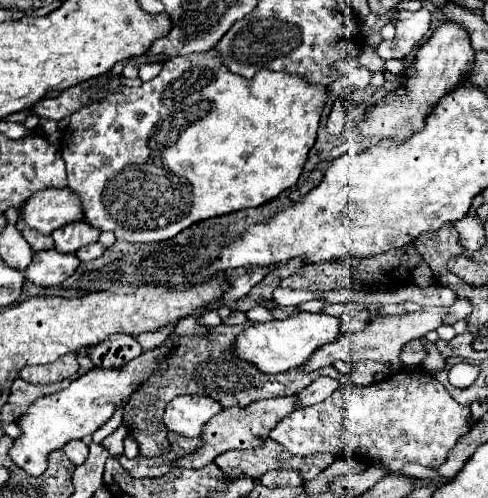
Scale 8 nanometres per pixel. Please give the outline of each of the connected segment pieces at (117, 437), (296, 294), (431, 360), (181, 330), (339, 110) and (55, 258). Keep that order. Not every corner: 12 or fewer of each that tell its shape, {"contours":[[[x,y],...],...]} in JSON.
{"contours":[[[119,428],[103,440],[113,456],[123,454],[123,438],[129,428]],[[277,288],[273,300],[279,306],[297,306],[319,298],[321,292]],[[421,339],[427,351],[423,367],[436,373],[445,367],[445,359],[436,345]],[[195,316],[177,322],[173,338],[207,336]],[[337,100],[327,120],[327,132],[341,136],[345,130],[343,102]],[[35,252],[25,278],[57,286],[79,266],[75,254]]]}

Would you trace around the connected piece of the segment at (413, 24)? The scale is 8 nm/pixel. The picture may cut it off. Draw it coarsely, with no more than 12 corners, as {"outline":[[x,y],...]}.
{"outline":[[399,10],[397,34],[381,44],[383,60],[407,58],[427,34],[431,12]]}

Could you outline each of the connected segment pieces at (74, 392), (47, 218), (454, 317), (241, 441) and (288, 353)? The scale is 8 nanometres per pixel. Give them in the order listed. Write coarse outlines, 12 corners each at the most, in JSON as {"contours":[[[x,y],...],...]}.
{"contours":[[[177,342],[95,368],[17,418],[11,460],[41,476],[53,450],[103,426]],[[49,188],[31,196],[25,224],[51,234],[85,220],[71,188]],[[455,300],[443,324],[465,320],[471,306],[467,300]],[[295,398],[221,410],[203,446],[177,468],[203,468],[227,450],[261,446]],[[297,312],[255,322],[233,356],[279,374],[339,336],[339,320]]]}

